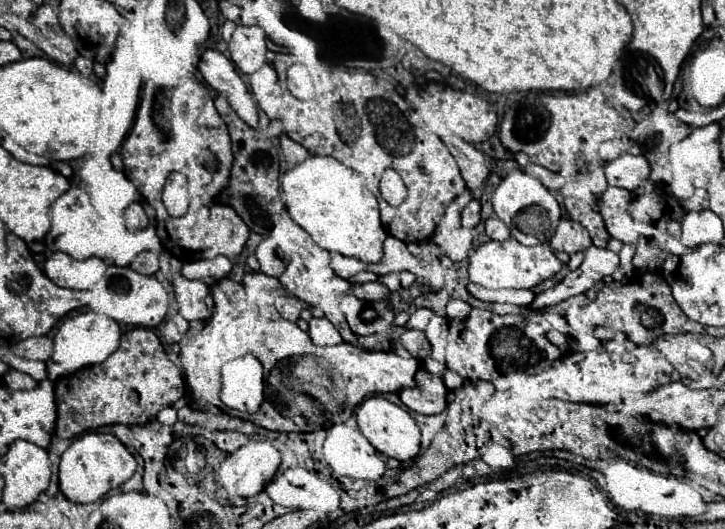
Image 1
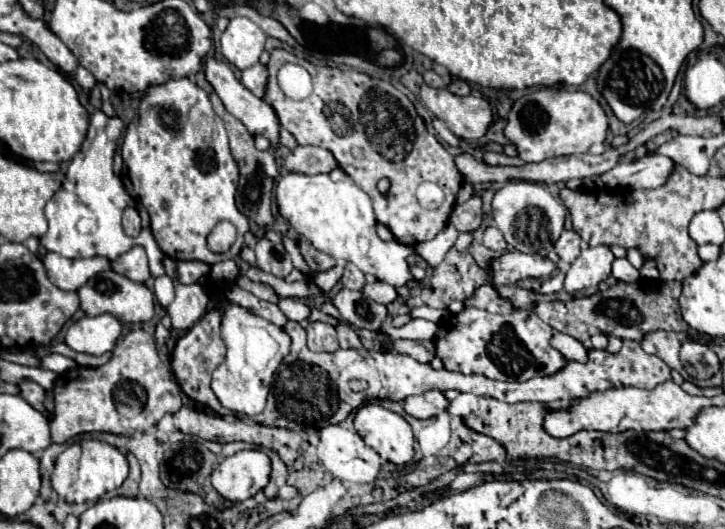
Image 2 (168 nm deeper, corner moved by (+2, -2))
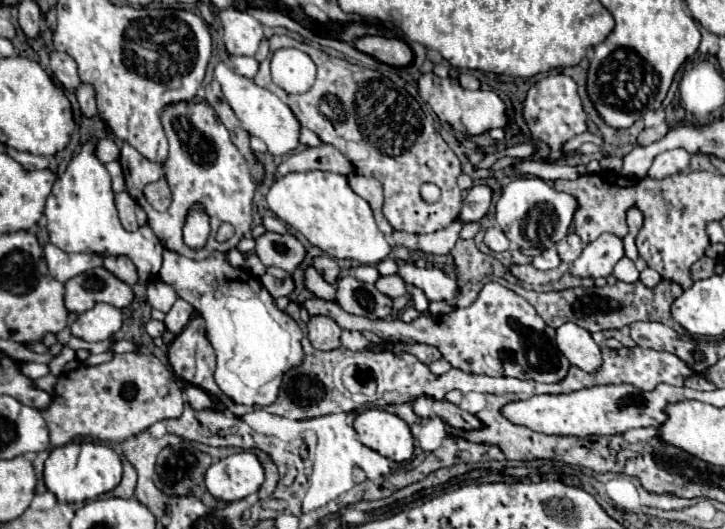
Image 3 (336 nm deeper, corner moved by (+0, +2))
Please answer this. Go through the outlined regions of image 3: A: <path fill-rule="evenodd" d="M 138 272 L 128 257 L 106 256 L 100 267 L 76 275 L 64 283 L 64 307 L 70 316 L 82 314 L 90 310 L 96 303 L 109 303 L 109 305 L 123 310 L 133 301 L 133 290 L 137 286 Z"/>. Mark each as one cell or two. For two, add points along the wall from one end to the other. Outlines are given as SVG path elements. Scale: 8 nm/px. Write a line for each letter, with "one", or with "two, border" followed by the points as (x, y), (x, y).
A: two, border (100, 266), (103, 266), (133, 288)

